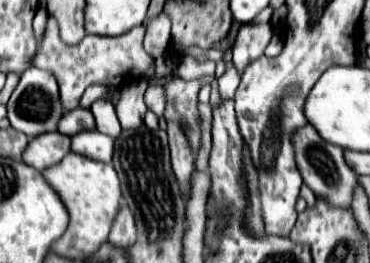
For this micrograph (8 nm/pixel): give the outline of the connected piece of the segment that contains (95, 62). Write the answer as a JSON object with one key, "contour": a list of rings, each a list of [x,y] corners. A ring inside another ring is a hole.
{"contour":[[[48,18],[44,36],[38,44],[38,50],[32,58],[32,64],[54,72],[58,86],[60,86],[60,102],[64,110],[72,110],[80,106],[80,98],[84,90],[92,84],[106,84],[106,86],[124,86],[132,80],[138,80],[144,76],[148,66],[152,64],[152,56],[146,54],[142,42],[144,42],[144,26],[138,26],[130,30],[126,36],[118,38],[106,38],[106,36],[86,36],[76,46],[66,46],[59,38],[59,30],[56,20]]]}

